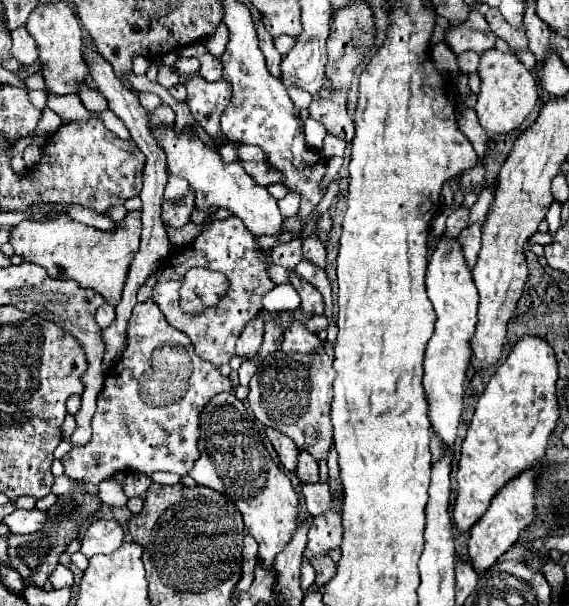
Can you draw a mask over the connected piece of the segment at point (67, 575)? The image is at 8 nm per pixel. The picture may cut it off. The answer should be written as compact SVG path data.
M58 564L56 570L50 574L50 582L54 588L62 588L66 584L72 584L72 572L68 568L64 568L62 564Z

